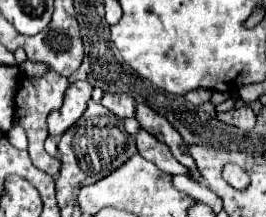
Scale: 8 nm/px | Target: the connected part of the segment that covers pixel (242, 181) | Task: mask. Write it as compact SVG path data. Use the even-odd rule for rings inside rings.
M227 164L223 168L223 178L231 184L231 186L237 186L237 188L246 188L250 182L248 174L245 174L239 166L235 164Z

